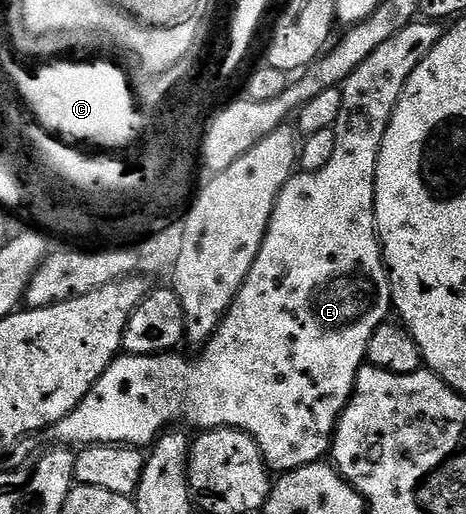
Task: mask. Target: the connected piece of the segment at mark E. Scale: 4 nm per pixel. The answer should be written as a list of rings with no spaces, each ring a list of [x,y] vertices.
[[[413,21],[404,26],[401,31],[394,33],[390,41],[378,45],[354,73],[342,84],[342,114],[338,117],[336,126],[336,148],[334,157],[330,157],[330,165],[326,169],[318,169],[311,173],[296,173],[289,179],[288,183],[280,191],[276,198],[276,208],[266,229],[266,237],[262,241],[262,249],[258,249],[258,257],[237,293],[236,300],[230,305],[225,313],[224,320],[220,327],[203,344],[201,353],[197,359],[187,359],[181,353],[165,353],[163,355],[130,355],[121,353],[116,356],[115,361],[98,377],[98,381],[82,397],[82,401],[62,421],[58,421],[50,428],[50,435],[57,439],[57,444],[68,449],[80,449],[85,445],[123,445],[126,447],[138,447],[148,449],[155,444],[156,440],[169,430],[173,425],[180,425],[180,422],[189,423],[200,431],[213,431],[219,427],[233,427],[239,431],[245,431],[248,435],[254,436],[258,449],[262,449],[262,457],[268,462],[269,472],[283,473],[302,469],[311,463],[319,463],[332,450],[332,436],[336,433],[336,426],[340,424],[340,416],[348,407],[348,400],[352,398],[352,392],[356,389],[356,375],[361,367],[365,366],[368,357],[368,346],[370,339],[383,323],[389,322],[393,314],[392,305],[392,282],[388,280],[388,269],[384,265],[384,248],[380,245],[380,234],[376,231],[376,166],[378,165],[378,153],[384,140],[386,129],[392,120],[394,109],[402,97],[402,89],[414,73],[414,69],[438,45],[442,27],[436,21]]]

